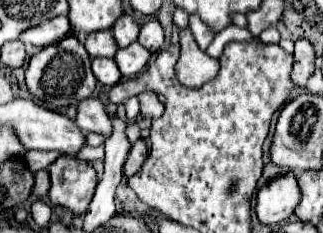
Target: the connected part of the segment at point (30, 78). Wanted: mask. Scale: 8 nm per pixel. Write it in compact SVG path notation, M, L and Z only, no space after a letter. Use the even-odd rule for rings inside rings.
M75 35L65 37L59 43L53 43L41 49L37 55L33 55L25 71L25 77L27 77L27 89L31 91L31 95L37 97L41 103L49 105L49 109L77 105L89 99L97 87L97 79L91 71L91 57L87 55L85 47Z

